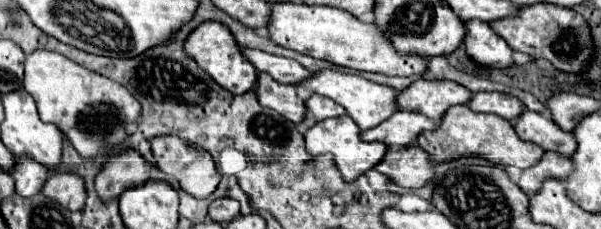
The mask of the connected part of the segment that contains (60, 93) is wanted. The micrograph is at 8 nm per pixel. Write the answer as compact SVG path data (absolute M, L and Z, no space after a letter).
M35 50L25 58L23 86L37 102L41 120L55 124L83 158L95 158L99 152L107 154L121 148L127 138L125 126L137 122L141 110L125 86L51 50Z

